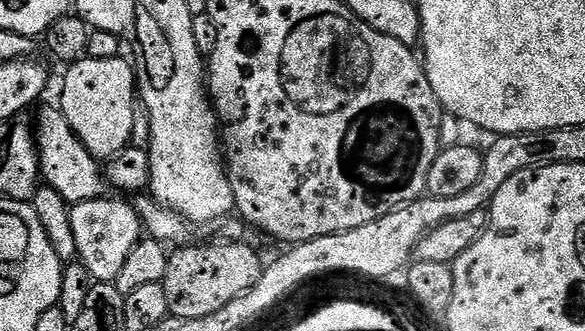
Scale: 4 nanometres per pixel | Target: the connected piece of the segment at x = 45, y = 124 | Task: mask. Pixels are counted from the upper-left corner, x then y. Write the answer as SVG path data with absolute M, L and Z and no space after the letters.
M59 105L43 106L39 107L40 115L34 118L34 137L36 148L40 152L40 171L43 181L50 188L54 188L54 192L58 192L62 200L70 204L105 197L106 174L101 163L85 148L74 128L70 128Z

